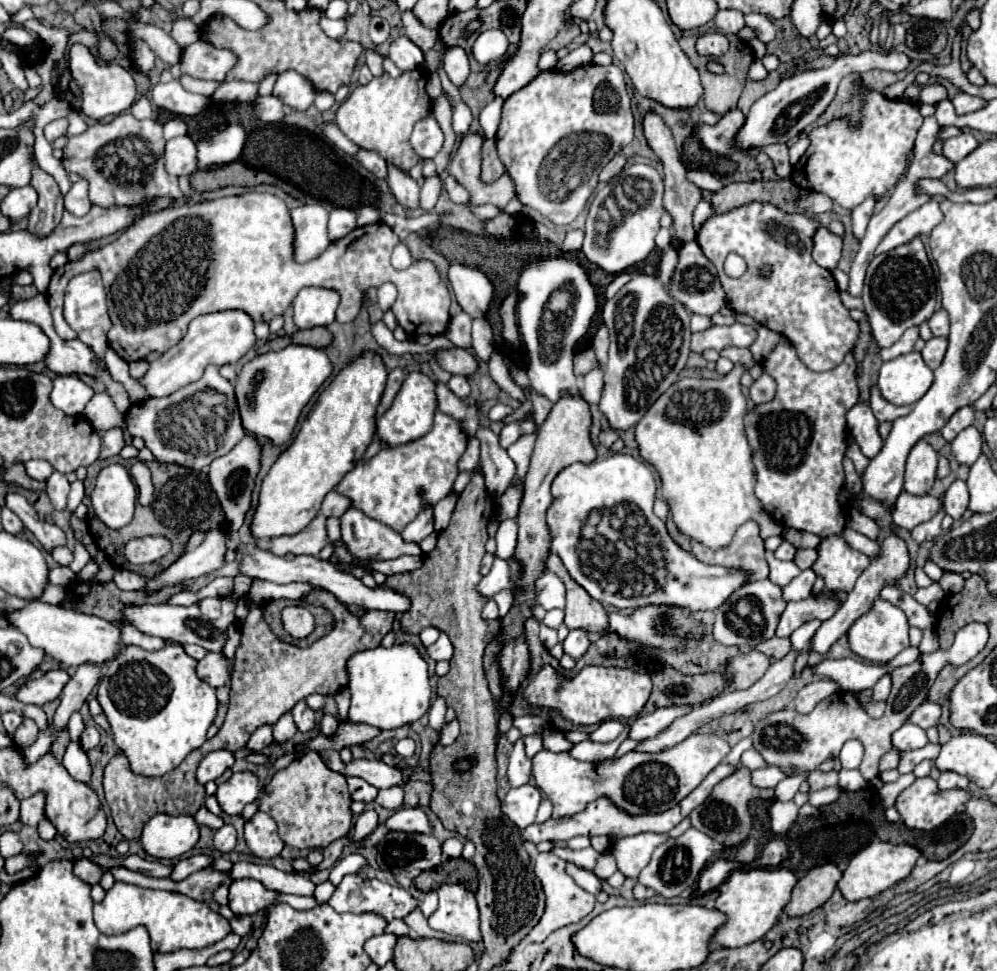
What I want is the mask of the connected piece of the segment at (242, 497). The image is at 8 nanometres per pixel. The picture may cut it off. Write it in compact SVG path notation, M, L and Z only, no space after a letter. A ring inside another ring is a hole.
M244 436L228 454L216 458L212 464L210 464L210 470L208 470L208 480L210 480L210 486L214 488L218 500L220 500L220 506L226 514L226 520L228 520L228 526L232 530L238 530L244 522L244 516L246 512L250 510L250 494L252 494L252 488L254 488L254 478L258 474L258 468L260 468L260 444L254 436Z

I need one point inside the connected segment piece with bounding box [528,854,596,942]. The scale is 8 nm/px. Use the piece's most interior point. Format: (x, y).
(566, 902)

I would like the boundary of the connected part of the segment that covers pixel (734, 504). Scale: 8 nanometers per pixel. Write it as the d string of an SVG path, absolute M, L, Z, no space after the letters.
M736 364L730 374L718 380L680 378L648 408L634 430L640 456L660 474L662 496L670 506L670 514L678 532L686 534L690 540L698 540L710 550L730 546L734 532L748 520L764 526L764 540L770 536L782 536L784 530L782 524L778 526L778 522L768 512L764 512L760 500L754 496L756 472L752 464L752 450L744 432L747 397L740 386L740 378L746 370L748 368L744 364Z

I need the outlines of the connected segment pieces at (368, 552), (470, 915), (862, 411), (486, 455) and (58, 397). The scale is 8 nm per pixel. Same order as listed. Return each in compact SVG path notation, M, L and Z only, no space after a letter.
M350 508L342 516L342 540L356 558L370 562L392 560L402 554L422 556L416 544L406 544L398 532L358 508Z
M442 884L438 888L438 908L428 918L430 928L480 942L480 918L472 892L462 884Z
M856 404L852 410L848 410L846 418L850 434L854 436L854 442L860 446L860 452L866 458L874 458L880 452L884 440L878 434L878 420L874 418L870 406Z
M480 424L478 432L474 434L480 440L480 468L484 472L486 488L494 492L494 496L502 496L502 492L510 486L516 466L506 454L506 450L498 444L498 436L484 424Z
M56 376L52 390L52 404L66 414L82 414L84 406L94 396L94 390L84 384L78 376Z

